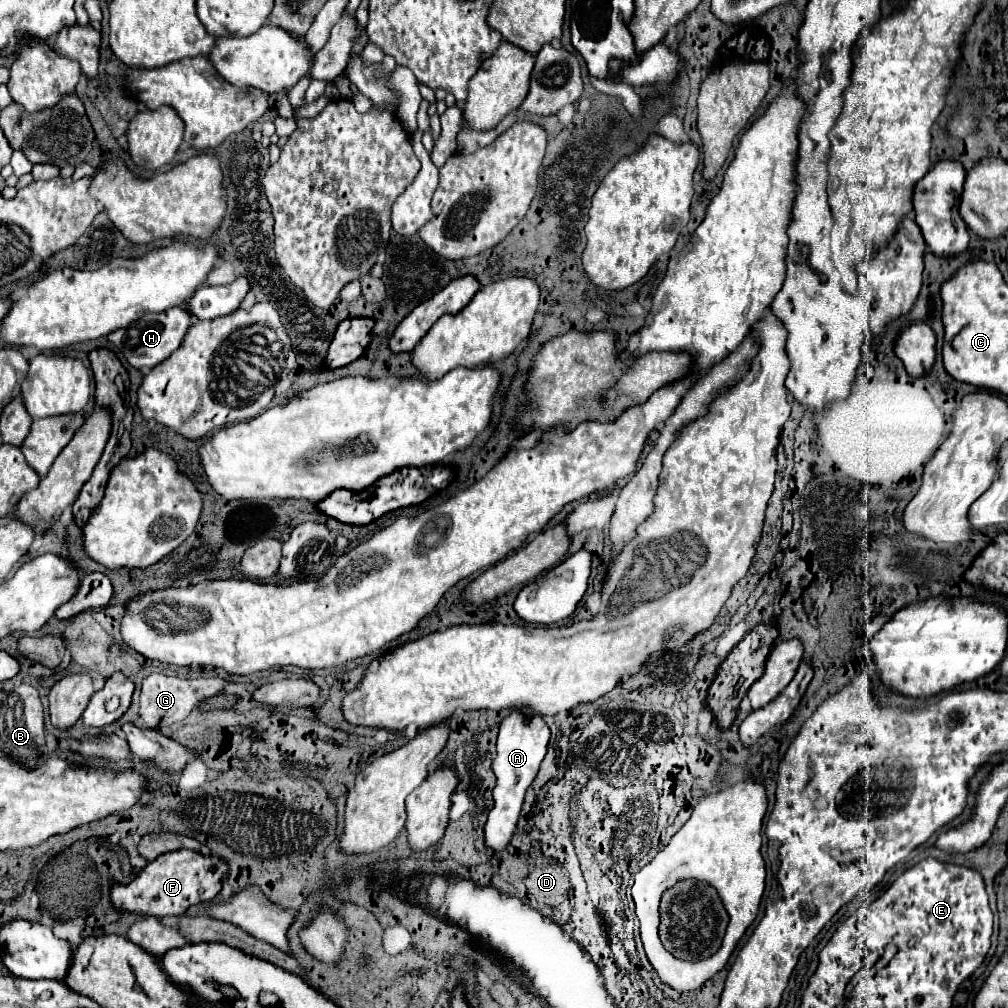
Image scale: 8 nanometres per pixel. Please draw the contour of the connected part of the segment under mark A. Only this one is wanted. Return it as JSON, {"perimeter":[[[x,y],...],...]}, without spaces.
{"perimeter":[[[511,712],[499,726],[497,738],[497,754],[493,758],[493,772],[497,776],[497,786],[493,788],[495,806],[489,812],[485,822],[485,846],[495,852],[507,850],[519,822],[519,812],[523,806],[523,798],[531,782],[537,778],[539,764],[545,758],[549,744],[549,726],[541,716],[525,716],[523,712]]]}

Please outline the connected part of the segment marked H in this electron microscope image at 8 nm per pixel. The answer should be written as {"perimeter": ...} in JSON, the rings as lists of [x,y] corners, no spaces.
{"perimeter":[[[175,306],[175,308],[169,308],[159,314],[145,314],[143,318],[133,322],[129,328],[121,328],[117,332],[111,332],[109,342],[113,344],[113,348],[119,354],[123,354],[127,358],[127,362],[133,368],[137,368],[137,370],[153,368],[155,364],[163,362],[171,352],[175,352],[181,346],[183,336],[191,328],[191,324],[193,324],[193,316],[185,308]]]}

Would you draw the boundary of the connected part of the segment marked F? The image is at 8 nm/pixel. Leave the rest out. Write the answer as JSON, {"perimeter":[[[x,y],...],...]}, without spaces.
{"perimeter":[[[175,850],[149,862],[141,874],[129,884],[109,884],[111,904],[119,912],[133,912],[141,916],[181,916],[189,906],[209,902],[221,892],[221,880],[227,874],[227,864],[217,856],[203,856],[193,850]]]}

